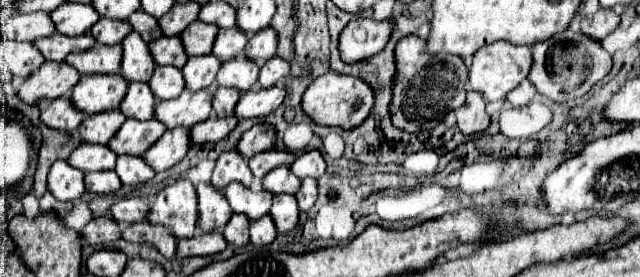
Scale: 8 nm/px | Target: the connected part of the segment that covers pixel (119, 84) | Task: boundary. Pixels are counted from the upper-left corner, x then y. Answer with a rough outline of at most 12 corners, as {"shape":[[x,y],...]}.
{"shape":[[84,75],[72,103],[84,113],[118,109],[122,75]]}

